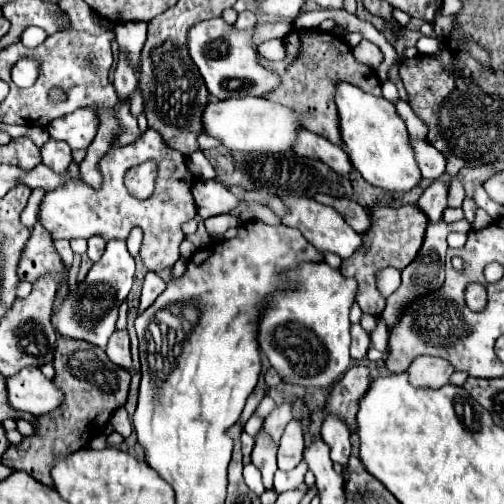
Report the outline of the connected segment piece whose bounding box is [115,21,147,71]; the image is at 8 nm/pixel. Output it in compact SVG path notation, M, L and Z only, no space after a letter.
M117 23L115 25L115 37L121 49L129 53L129 59L133 63L133 69L137 71L139 63L139 53L145 43L145 33L147 33L147 23Z

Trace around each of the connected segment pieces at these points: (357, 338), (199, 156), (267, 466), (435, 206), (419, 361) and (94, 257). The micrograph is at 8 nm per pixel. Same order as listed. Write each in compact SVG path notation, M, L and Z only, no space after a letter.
M351 325L351 357L353 359L363 359L367 355L371 341L367 333L363 331L361 325Z
M195 151L186 159L186 165L189 171L196 178L203 180L214 179L216 176L215 170L201 151Z
M263 429L255 437L251 463L261 471L265 489L273 489L273 475L277 471L277 443Z
M433 181L427 191L419 197L417 207L421 207L421 211L425 211L429 223L437 223L447 207L447 181Z
M417 357L409 365L409 383L415 387L429 387L439 389L449 383L449 377L453 373L453 367L441 359L441 357Z
M91 237L91 239L89 239L87 255L89 255L89 259L91 259L93 263L97 263L97 261L101 259L101 255L103 255L103 251L105 251L105 245L107 245L107 241L101 239L101 237Z

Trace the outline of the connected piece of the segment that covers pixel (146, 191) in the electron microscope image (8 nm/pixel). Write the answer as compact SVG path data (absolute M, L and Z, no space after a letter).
M145 161L137 167L131 167L125 173L125 187L137 199L147 199L153 193L157 175L157 161Z

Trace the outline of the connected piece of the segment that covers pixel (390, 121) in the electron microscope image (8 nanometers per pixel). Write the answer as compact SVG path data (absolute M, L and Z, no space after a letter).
M349 83L337 85L335 103L339 109L341 137L347 145L347 155L363 179L375 187L395 193L405 193L417 187L417 181L421 181L421 171L417 167L413 149L409 147L405 121L395 111L395 105L383 97L363 93Z

